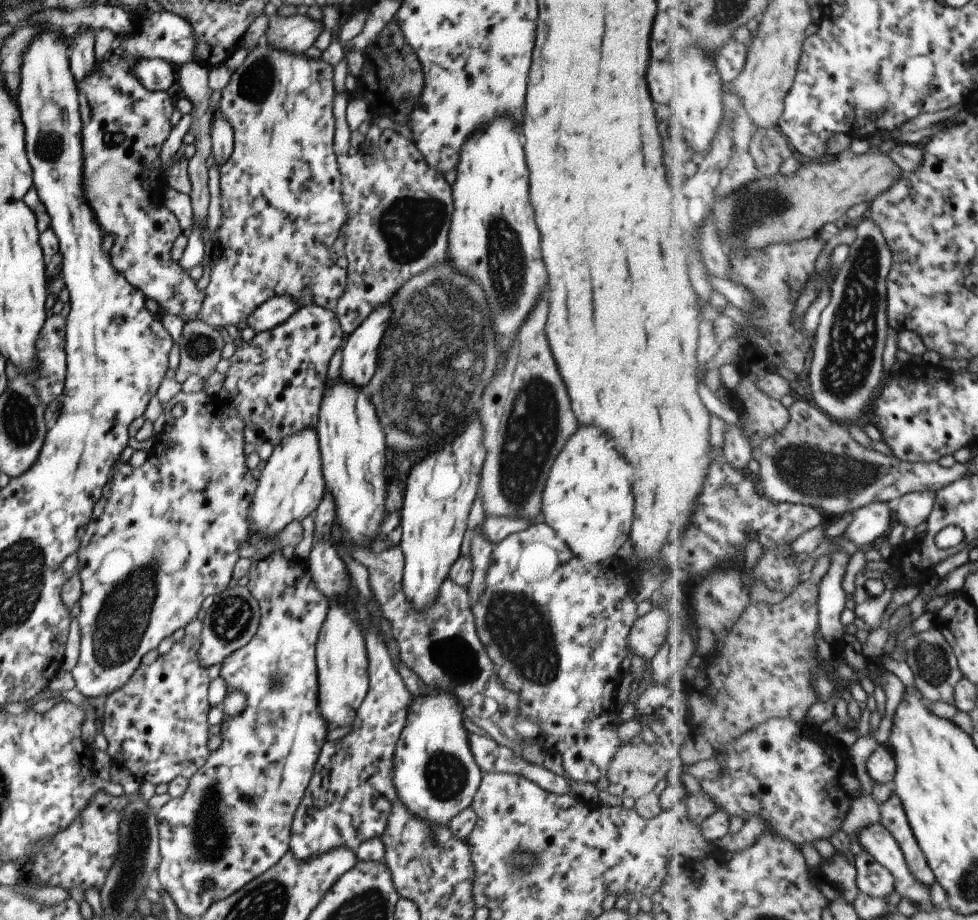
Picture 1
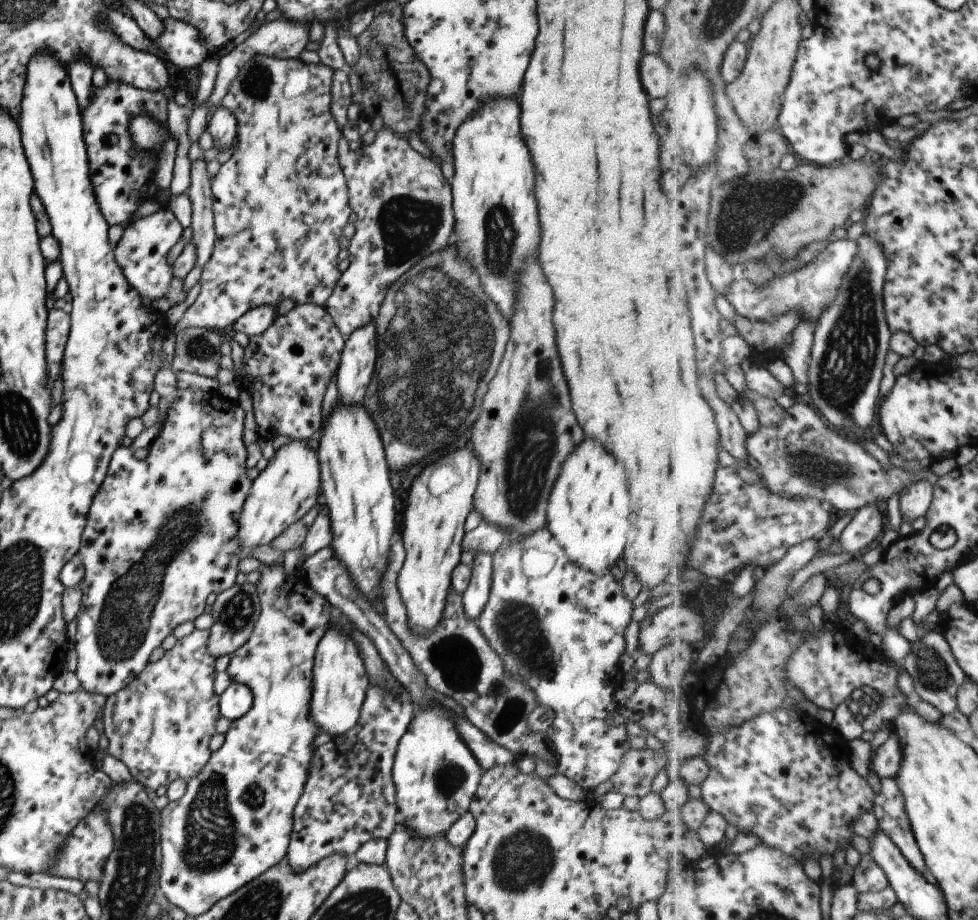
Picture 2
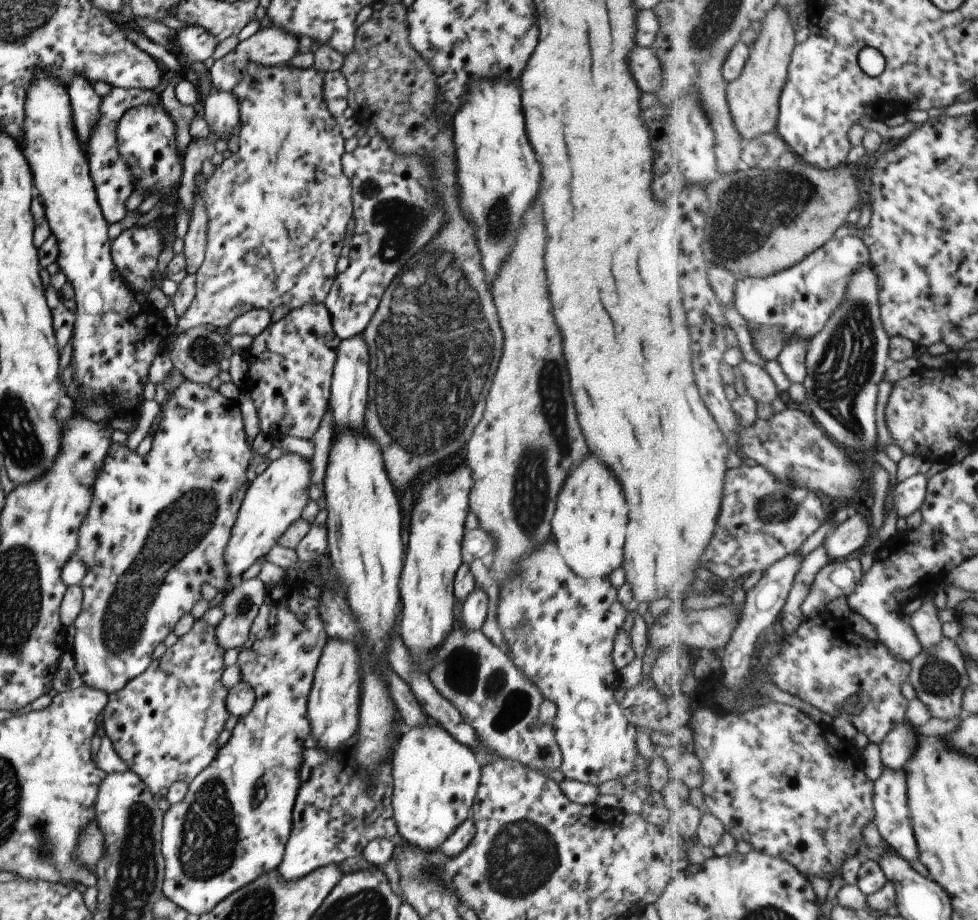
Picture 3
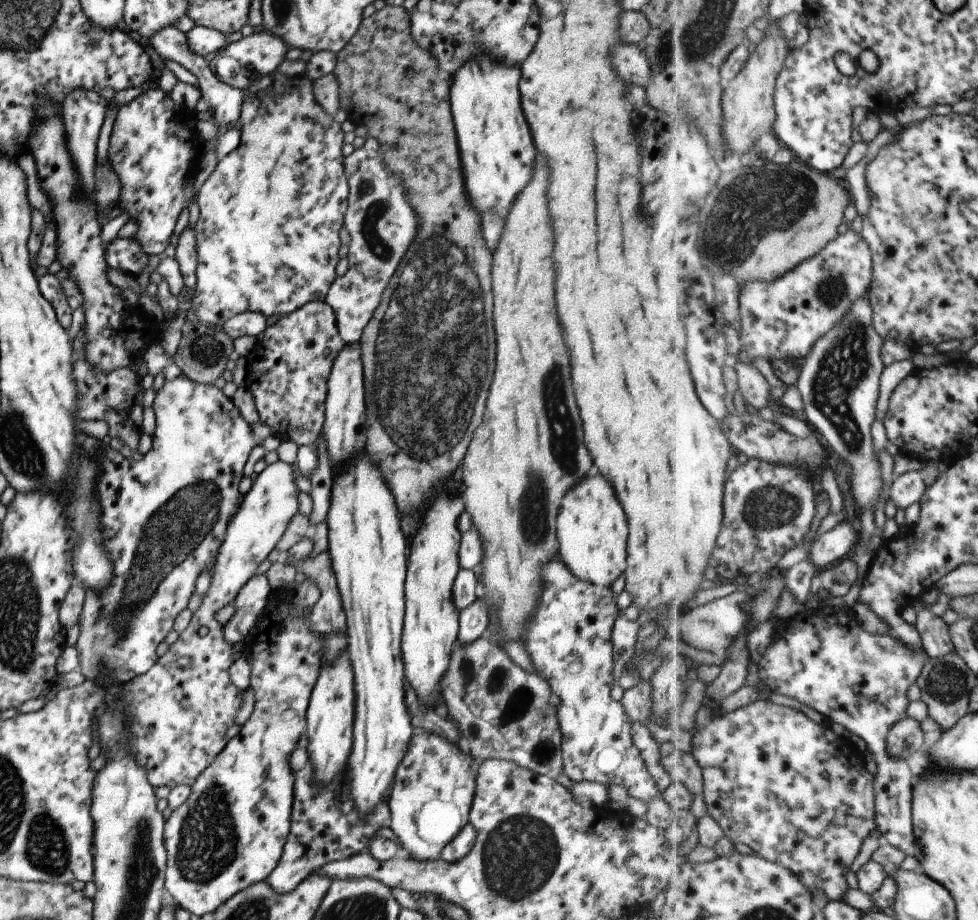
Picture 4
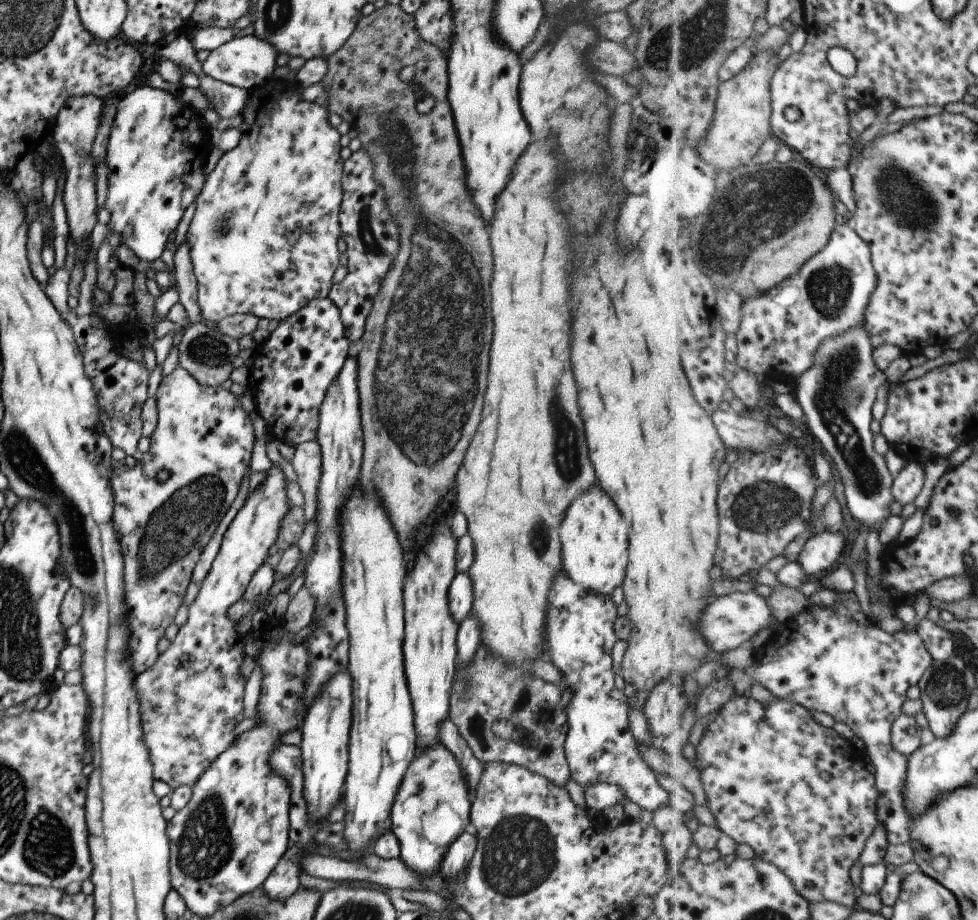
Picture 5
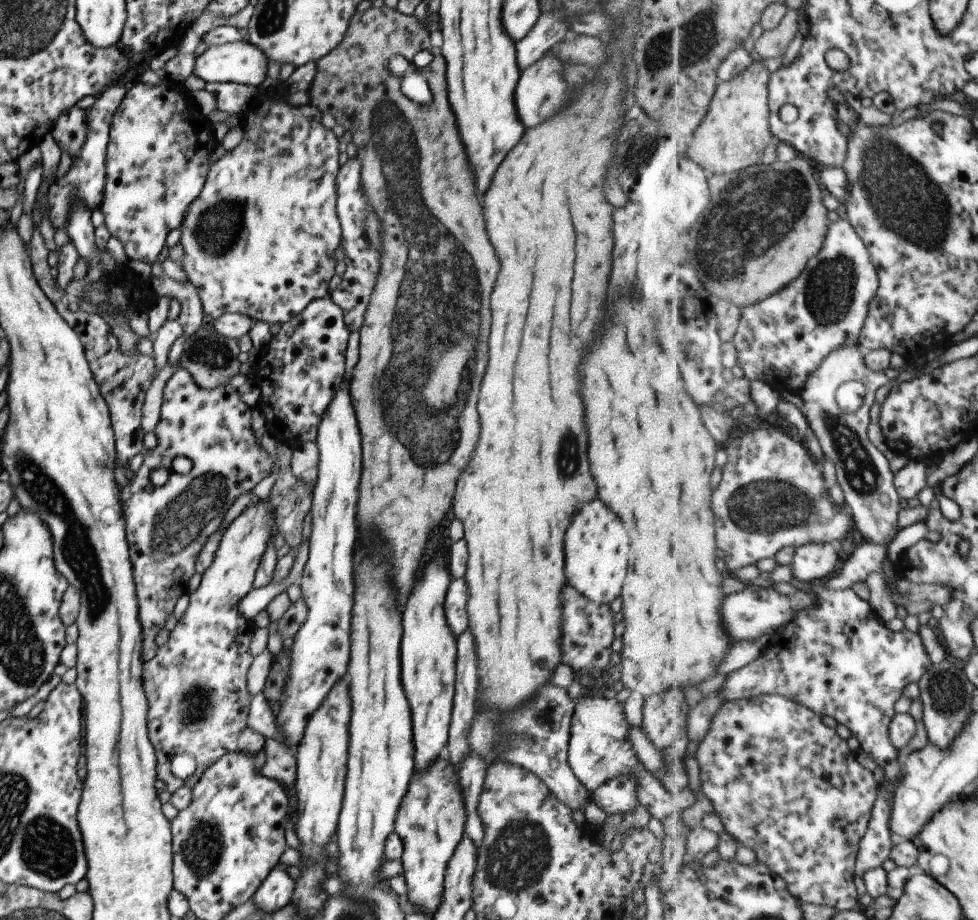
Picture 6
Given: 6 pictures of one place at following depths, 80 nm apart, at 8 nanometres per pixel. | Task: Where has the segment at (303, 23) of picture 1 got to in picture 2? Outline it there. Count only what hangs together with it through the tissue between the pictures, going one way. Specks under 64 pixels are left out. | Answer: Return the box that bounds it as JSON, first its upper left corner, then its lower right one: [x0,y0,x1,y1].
[186,17,309,142]

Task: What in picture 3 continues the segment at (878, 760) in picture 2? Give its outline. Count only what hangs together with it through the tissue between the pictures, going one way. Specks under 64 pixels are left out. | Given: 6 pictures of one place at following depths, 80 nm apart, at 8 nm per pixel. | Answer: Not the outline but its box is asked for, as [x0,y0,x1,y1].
[880,721,919,771]

